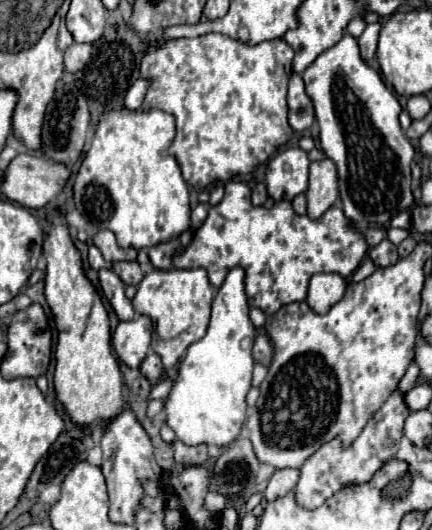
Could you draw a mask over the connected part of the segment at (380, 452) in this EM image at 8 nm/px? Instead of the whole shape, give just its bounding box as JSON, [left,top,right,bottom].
[295,390,409,508]

